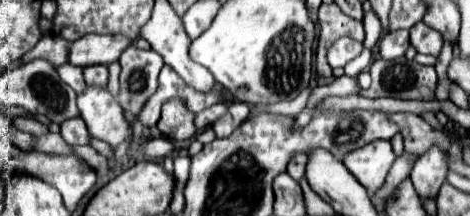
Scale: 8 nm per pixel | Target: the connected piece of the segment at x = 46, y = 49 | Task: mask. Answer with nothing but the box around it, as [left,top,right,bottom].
[17,35,69,67]

